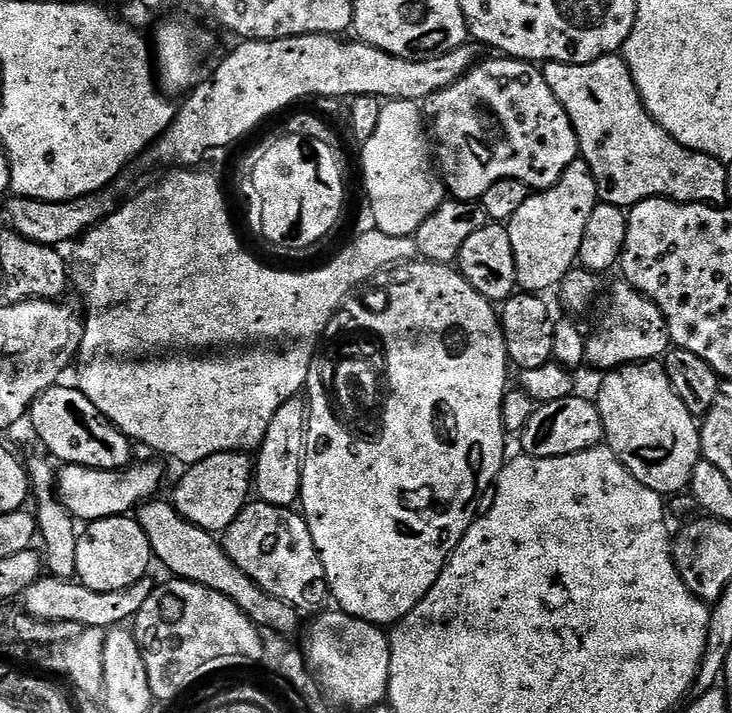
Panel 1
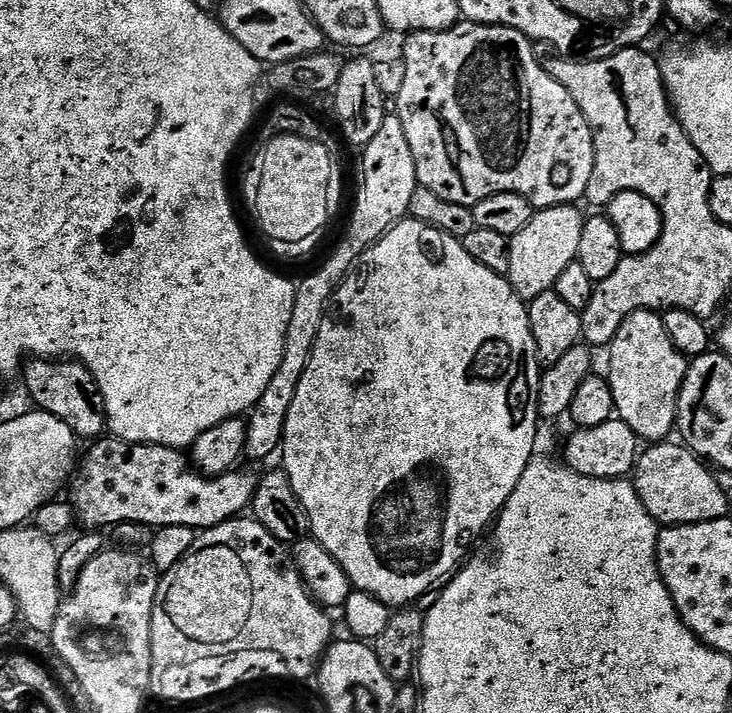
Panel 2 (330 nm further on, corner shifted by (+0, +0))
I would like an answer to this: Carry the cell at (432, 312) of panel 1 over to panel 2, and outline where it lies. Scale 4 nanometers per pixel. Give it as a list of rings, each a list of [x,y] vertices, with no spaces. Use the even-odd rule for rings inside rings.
[[[411,218],[395,224],[377,244],[362,253],[337,288],[330,308],[322,330],[318,330],[306,374],[302,374],[302,382],[298,382],[290,414],[286,414],[282,470],[290,478],[290,486],[294,486],[294,494],[298,494],[298,502],[302,502],[306,510],[311,539],[330,550],[338,566],[346,570],[346,578],[350,578],[355,591],[370,594],[389,608],[399,610],[415,605],[423,592],[435,589],[461,567],[464,551],[483,534],[487,524],[489,527],[493,523],[510,494],[514,494],[518,478],[522,478],[526,466],[534,459],[532,451],[536,448],[538,425],[536,395],[542,365],[536,358],[527,303],[512,289],[512,283],[474,262],[461,241]]]

